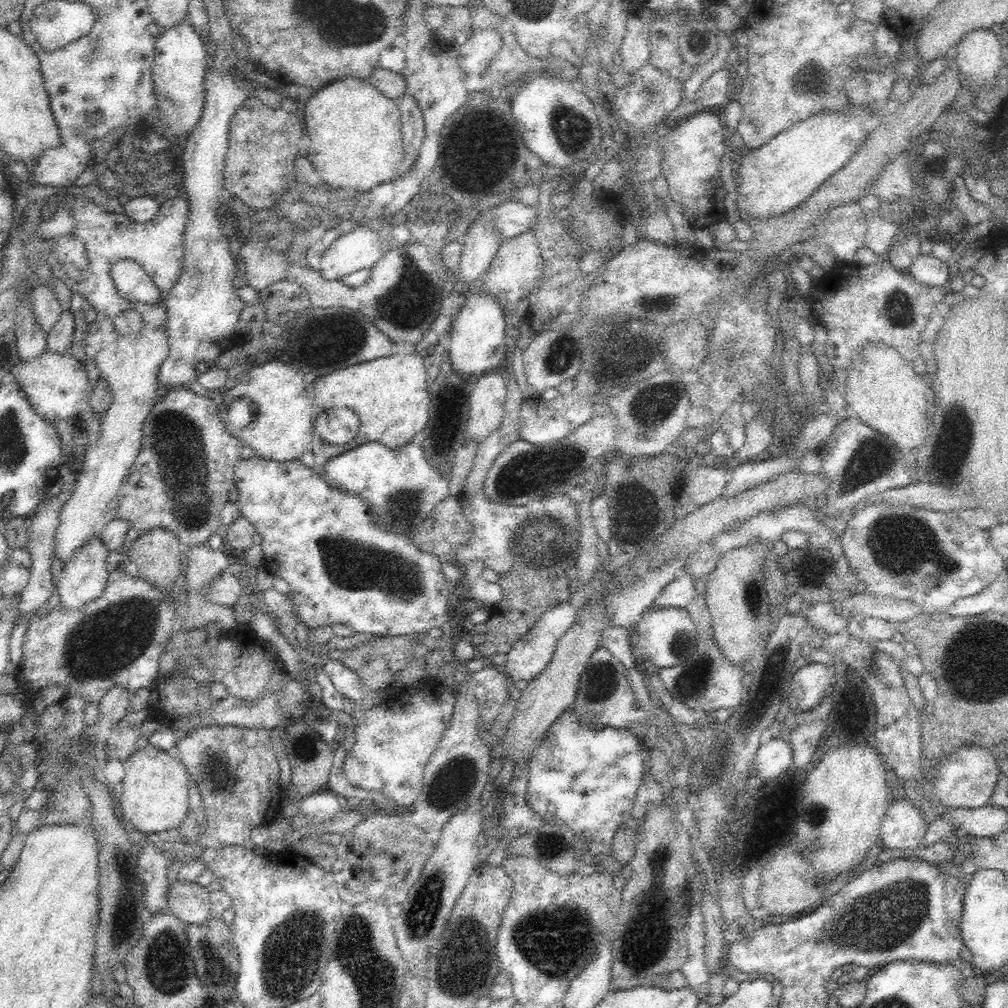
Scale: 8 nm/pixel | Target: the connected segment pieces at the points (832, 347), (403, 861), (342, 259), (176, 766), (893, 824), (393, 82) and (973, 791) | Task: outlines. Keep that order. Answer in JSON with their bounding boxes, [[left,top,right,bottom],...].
[[795,256,949,374],[332,810,436,905],[320,225,392,280],[119,743,189,833],[879,800,929,856],[304,66,407,194],[932,745,1001,809]]

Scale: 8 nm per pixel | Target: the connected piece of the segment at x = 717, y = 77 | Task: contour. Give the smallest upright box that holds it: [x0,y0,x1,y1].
[697,64,732,109]

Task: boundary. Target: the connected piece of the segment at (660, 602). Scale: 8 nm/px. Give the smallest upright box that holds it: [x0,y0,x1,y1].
[653,572,698,609]

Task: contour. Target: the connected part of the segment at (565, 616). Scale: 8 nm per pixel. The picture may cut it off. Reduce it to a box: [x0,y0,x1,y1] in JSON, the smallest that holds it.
[502,599,579,682]

